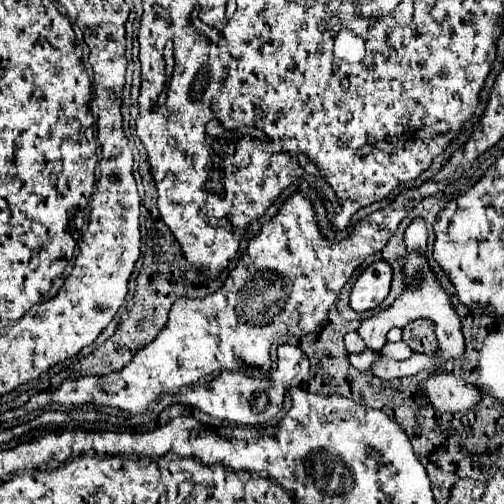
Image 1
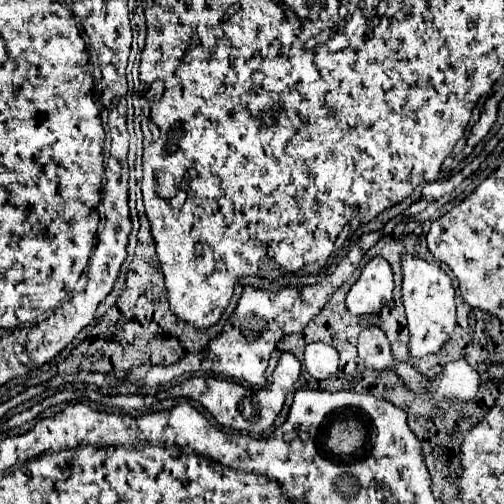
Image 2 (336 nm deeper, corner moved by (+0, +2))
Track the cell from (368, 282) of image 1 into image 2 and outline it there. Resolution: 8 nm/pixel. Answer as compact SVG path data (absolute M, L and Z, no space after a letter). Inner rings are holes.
M376 256L362 270L356 284L346 296L346 306L352 314L372 314L378 312L386 302L390 302L394 290L394 276L390 264Z

